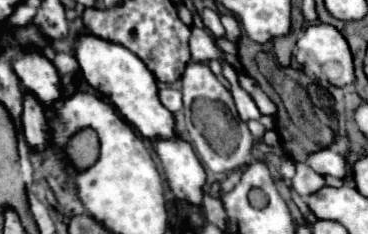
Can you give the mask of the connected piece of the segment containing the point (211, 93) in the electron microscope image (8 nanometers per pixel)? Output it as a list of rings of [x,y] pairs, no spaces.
[[[189,62],[183,72],[183,103],[186,108],[185,115],[188,122],[191,122],[191,109],[195,100],[213,100],[223,104],[231,116],[239,121],[231,92],[225,90],[225,86],[215,78],[215,74],[209,70],[205,62]]]

